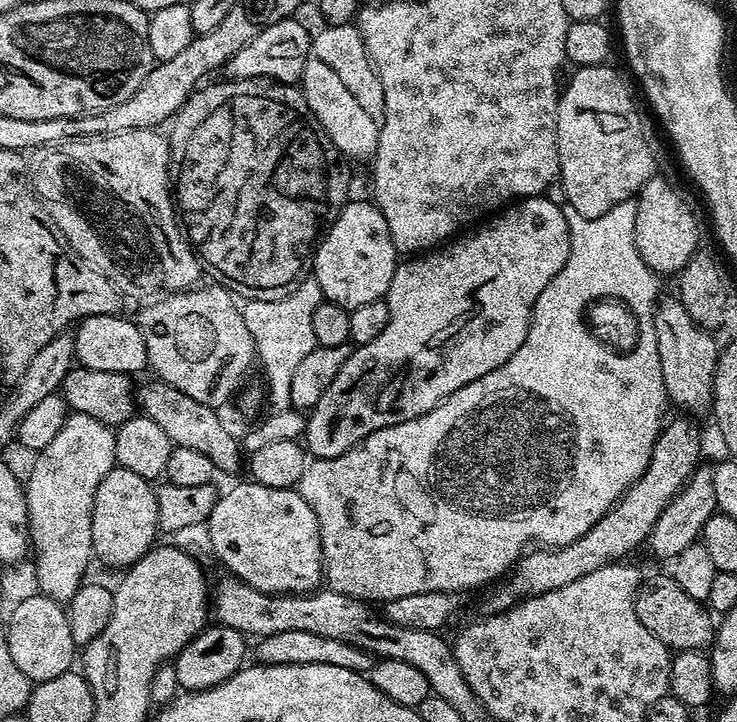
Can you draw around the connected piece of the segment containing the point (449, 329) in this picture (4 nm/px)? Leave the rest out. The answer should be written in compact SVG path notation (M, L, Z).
M541 194L509 203L476 226L481 228L473 227L469 236L461 235L439 250L413 255L405 259L408 260L405 264L404 261L397 263L386 297L390 310L386 330L374 342L353 347L326 394L307 413L302 440L313 457L338 458L380 429L410 422L434 410L454 390L462 390L462 386L482 378L482 374L498 370L526 342L526 330L532 321L538 294L546 290L550 278L570 258L570 230L565 209L548 198Z

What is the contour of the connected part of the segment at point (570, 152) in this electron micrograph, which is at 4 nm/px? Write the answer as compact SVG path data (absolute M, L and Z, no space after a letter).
M599 64L598 66L586 66L585 68L576 68L573 76L569 78L568 85L563 85L556 111L556 141L558 142L558 154L560 155L560 174L559 183L564 183L564 196L568 199L567 207L573 212L582 214L586 218L598 218L606 214L606 210L614 210L618 202L626 202L633 199L639 193L639 190L647 180L651 180L657 171L656 160L652 157L652 148L648 145L648 140L644 137L644 124L640 121L640 112L636 109L636 100L632 97L632 92L628 89L628 84L612 69L608 64Z

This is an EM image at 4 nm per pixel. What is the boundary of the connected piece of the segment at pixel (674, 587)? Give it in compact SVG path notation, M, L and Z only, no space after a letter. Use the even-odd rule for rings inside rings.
M671 574L639 581L636 589L636 618L639 627L647 635L658 637L669 650L704 650L711 645L714 635L713 613L701 601L690 598L690 594L678 586Z

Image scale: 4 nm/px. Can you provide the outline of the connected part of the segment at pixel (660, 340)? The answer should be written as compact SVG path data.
M665 295L656 305L656 345L662 366L664 395L693 417L708 416L712 411L712 391L718 359L718 344L711 331L700 327L686 314L686 306L675 295Z

